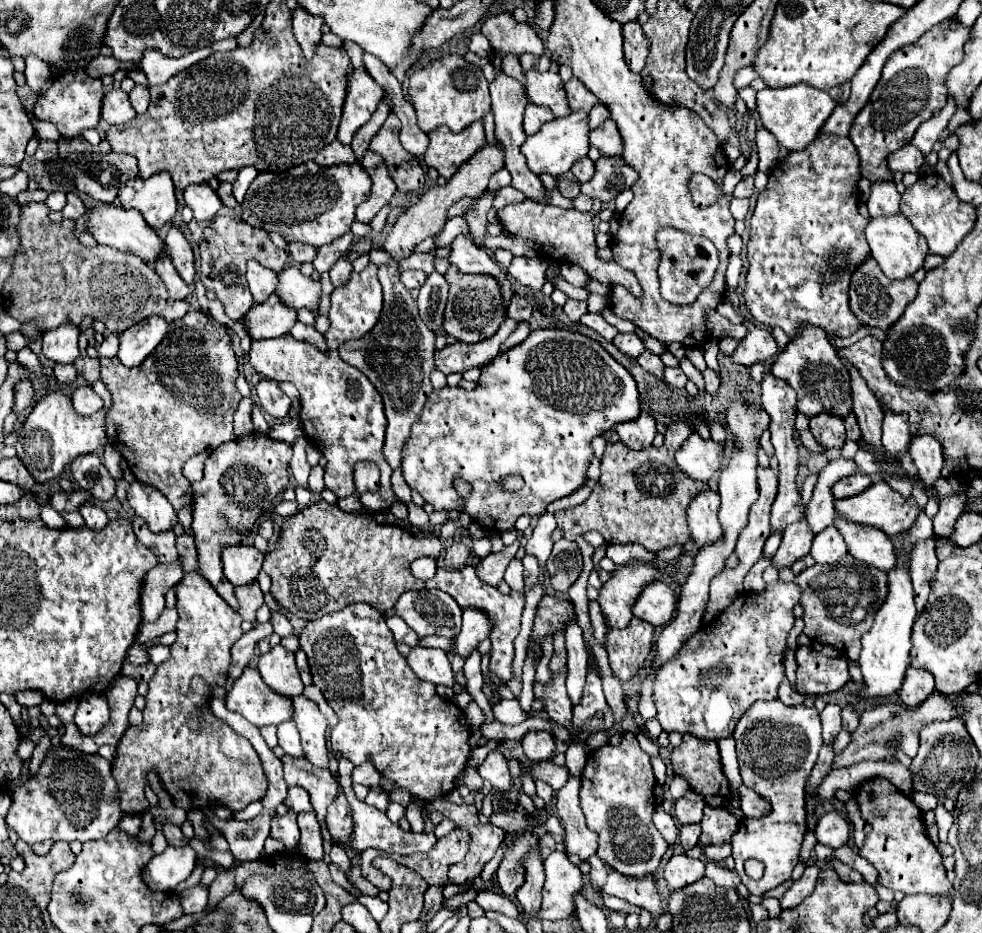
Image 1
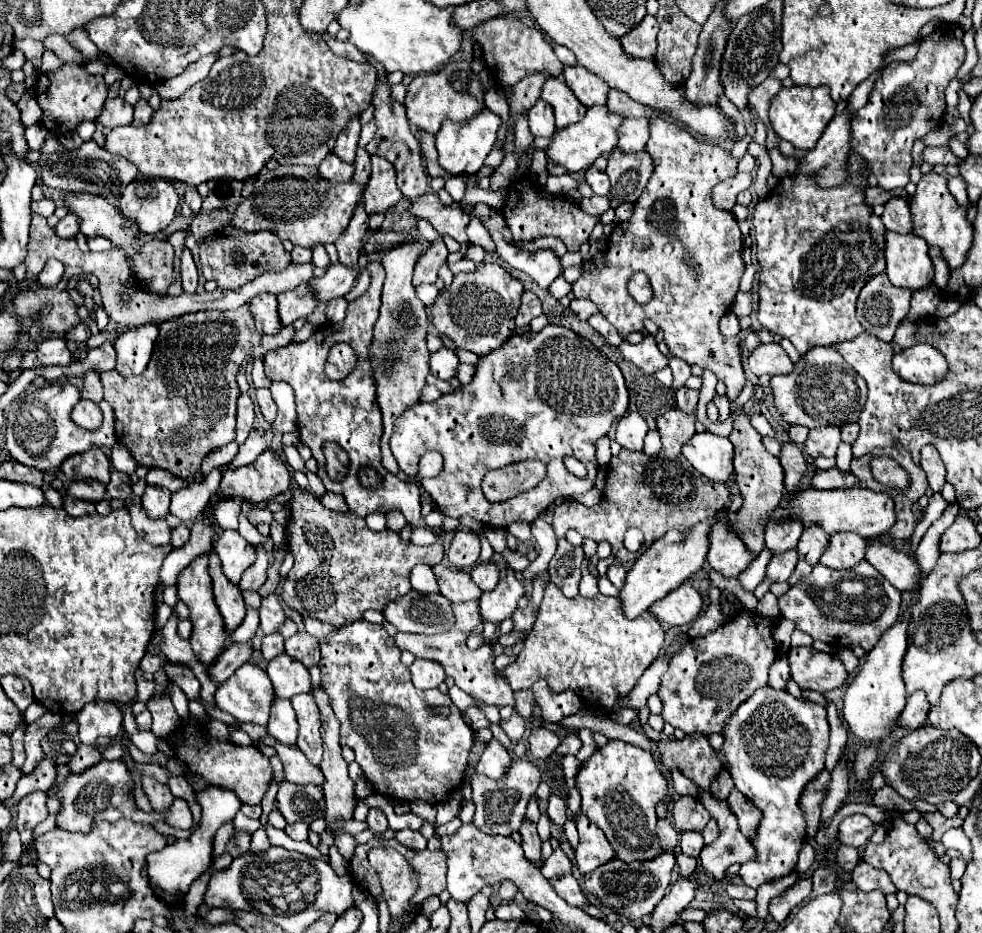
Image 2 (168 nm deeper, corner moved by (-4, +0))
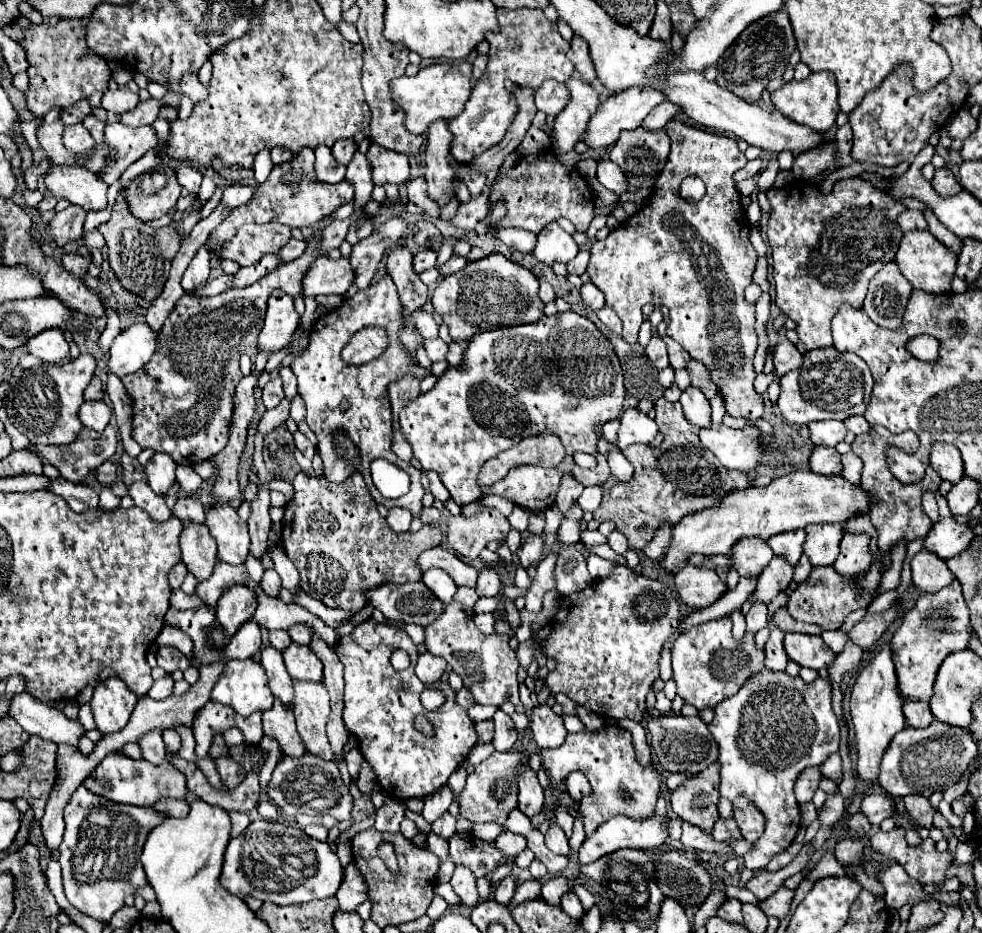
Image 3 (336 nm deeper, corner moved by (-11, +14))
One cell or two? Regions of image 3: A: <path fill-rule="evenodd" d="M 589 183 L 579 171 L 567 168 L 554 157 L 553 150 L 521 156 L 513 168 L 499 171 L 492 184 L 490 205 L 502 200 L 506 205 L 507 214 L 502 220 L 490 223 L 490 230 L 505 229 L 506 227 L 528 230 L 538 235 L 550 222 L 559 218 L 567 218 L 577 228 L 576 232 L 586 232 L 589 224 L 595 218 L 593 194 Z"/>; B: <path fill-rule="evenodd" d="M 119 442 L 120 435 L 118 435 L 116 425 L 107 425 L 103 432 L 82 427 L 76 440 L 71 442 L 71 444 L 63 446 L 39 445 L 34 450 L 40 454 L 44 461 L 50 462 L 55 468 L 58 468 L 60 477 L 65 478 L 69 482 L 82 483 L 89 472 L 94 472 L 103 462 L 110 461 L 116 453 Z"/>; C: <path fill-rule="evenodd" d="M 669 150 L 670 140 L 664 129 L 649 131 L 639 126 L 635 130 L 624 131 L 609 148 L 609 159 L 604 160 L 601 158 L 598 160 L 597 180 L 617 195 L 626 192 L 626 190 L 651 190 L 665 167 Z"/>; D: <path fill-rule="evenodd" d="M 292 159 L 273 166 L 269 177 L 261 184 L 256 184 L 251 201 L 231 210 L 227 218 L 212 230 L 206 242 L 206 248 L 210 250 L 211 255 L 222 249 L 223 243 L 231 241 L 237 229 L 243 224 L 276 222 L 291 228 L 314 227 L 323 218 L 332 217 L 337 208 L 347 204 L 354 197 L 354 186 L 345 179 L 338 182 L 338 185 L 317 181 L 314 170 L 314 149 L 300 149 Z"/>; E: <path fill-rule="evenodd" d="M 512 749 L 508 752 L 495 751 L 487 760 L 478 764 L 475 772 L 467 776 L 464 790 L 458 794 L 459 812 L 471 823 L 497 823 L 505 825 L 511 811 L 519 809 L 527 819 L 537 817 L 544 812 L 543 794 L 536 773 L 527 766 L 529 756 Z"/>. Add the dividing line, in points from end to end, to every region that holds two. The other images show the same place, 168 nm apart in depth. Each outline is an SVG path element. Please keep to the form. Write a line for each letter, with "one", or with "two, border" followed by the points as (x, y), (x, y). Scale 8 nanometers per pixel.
A: one
B: one
C: two, border (609, 159), (622, 172), (627, 182), (627, 189)
D: one
E: two, border (526, 766), (519, 772), (517, 779), (518, 808)

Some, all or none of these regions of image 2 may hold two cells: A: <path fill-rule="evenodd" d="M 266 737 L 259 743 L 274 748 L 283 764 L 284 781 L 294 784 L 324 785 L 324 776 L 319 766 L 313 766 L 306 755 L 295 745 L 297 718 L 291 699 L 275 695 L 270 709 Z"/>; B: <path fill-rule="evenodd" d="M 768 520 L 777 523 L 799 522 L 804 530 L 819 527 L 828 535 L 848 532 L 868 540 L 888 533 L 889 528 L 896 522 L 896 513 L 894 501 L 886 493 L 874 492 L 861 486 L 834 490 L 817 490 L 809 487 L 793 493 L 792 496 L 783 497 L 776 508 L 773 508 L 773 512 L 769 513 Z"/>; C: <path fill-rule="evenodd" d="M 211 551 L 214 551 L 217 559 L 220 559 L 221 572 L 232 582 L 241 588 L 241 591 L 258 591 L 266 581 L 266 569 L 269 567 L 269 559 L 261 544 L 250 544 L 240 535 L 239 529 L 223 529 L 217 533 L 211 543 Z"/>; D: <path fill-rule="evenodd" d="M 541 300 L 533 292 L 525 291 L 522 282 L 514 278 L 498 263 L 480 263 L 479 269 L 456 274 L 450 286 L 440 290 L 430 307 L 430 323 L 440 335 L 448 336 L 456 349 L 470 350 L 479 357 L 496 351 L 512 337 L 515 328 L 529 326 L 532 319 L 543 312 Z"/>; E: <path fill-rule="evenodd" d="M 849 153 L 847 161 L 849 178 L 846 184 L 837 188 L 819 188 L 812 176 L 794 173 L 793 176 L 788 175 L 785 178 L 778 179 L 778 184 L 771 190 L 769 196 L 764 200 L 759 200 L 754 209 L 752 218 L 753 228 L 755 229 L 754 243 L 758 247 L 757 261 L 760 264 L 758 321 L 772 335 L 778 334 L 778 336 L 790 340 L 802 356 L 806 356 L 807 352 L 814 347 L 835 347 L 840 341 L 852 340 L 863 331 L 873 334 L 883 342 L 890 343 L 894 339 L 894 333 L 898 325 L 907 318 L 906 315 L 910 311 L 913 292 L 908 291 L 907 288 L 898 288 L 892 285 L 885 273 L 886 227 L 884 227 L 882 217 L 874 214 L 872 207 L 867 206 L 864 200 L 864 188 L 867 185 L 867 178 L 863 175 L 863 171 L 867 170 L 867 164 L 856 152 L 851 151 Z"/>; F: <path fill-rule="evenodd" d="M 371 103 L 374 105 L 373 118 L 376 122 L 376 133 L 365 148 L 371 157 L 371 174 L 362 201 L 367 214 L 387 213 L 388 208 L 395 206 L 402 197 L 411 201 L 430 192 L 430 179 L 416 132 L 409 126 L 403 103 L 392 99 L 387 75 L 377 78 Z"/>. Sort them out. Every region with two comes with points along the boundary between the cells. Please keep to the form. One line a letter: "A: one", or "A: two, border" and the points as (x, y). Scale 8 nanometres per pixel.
A: two, border (268, 735), (288, 745), (294, 745)
B: one
C: two, border (253, 545), (255, 559), (241, 574), (239, 582), (236, 584)
D: two, border (524, 290), (514, 318), (514, 323), (517, 326)
E: two, border (884, 273), (874, 275), (861, 288), (857, 296), (854, 312), (855, 318), (864, 330)
F: two, border (371, 157), (378, 155), (391, 165), (395, 172), (396, 185), (403, 196)

